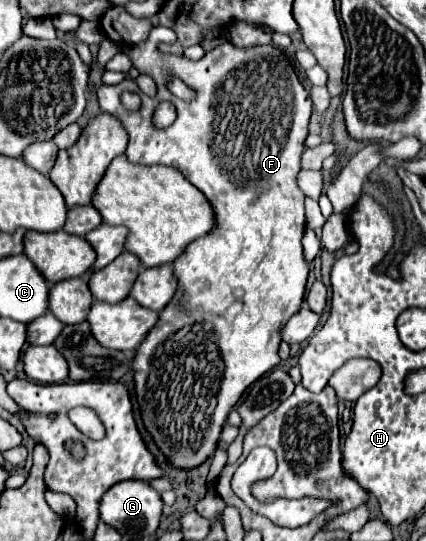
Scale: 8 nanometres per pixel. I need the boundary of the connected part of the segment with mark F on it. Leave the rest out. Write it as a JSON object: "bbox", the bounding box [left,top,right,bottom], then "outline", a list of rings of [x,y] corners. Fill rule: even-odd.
{"bbox":[97,42,311,470],"outline":[[[223,42],[201,60],[189,60],[185,56],[161,56],[159,60],[157,56],[159,54],[153,58],[153,80],[157,84],[155,98],[143,94],[131,78],[125,78],[115,86],[99,86],[97,98],[101,110],[115,114],[123,122],[129,134],[125,154],[131,162],[167,164],[177,168],[203,192],[215,214],[215,228],[193,240],[173,262],[177,294],[161,310],[155,328],[149,330],[133,358],[135,398],[145,430],[169,464],[179,470],[193,470],[213,456],[223,424],[241,394],[281,362],[277,354],[281,328],[299,312],[303,302],[309,266],[301,246],[305,210],[303,194],[297,186],[297,172],[307,138],[311,98],[299,82],[291,60],[277,46],[239,48],[231,42]],[[165,70],[177,74],[193,88],[195,100],[185,102],[169,94],[165,90]],[[123,90],[141,96],[143,104],[139,112],[127,112],[121,106],[119,96]],[[165,98],[175,104],[177,120],[167,130],[157,130],[151,124],[151,116],[155,104]]]}

